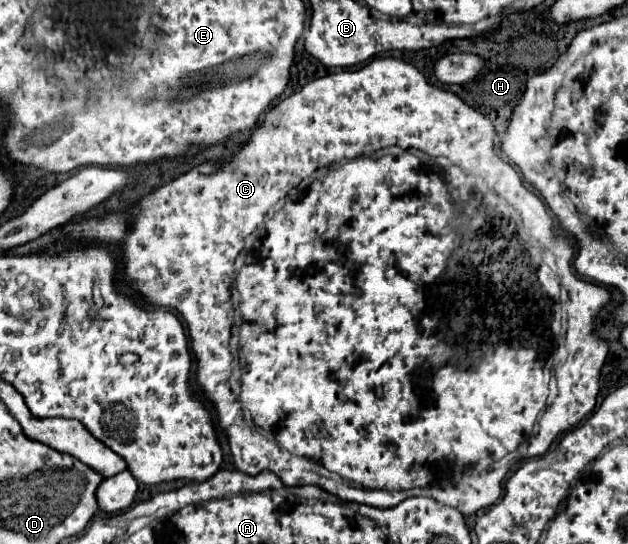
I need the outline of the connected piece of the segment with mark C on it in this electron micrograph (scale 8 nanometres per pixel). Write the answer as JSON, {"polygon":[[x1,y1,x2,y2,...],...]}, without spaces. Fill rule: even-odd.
{"polygon":[[374,58,362,70,328,74,324,78,306,84,298,94,282,100,276,108,272,108,266,114,264,124,254,130,250,142,240,152,236,152,230,162,224,164,206,162,202,166,196,166,184,176,140,198,130,210,110,212,102,218,68,222,62,226,62,232,72,240,86,240,86,244,118,246,122,250,122,262,124,262,124,284,130,290,142,294,152,306,174,310,184,318,190,330,192,352,196,356,196,386,206,398,212,400,216,408,218,424,228,434,228,444,232,450,232,460,236,470,252,476,260,474,262,470,270,470,286,486,314,484,326,490,328,494,338,496,340,500,346,502,352,500,370,506,382,504,382,508,394,506,400,500,410,496,428,496,428,498,432,496,436,502,456,508,464,516,468,516,482,508,492,506,498,500,500,484,506,472,510,470,510,464,502,462,500,466,496,466,496,470,490,470,490,466,502,460,506,454,514,452,520,444,524,444,535,427,538,426,536,436,532,434,532,442,528,442,530,458,542,456,558,434,572,430,594,410,596,394,600,390,600,370,608,356,608,342,598,336,596,322,600,312,612,300,610,292,604,286,584,282,572,270,574,241,572,240,571,244,566,234,556,230,552,216,548,214,542,198,538,198,522,184,521,175,516,172,512,164,504,162,496,154,494,144,496,144,496,130,490,118,486,118,484,114,468,106,458,94,438,88,416,66,404,60],[388,146,400,146,404,152,396,156,386,154,382,158,370,156,374,150,388,148],[406,148,420,148,432,154,432,156,426,154,426,158,444,157,448,166,447,163,446,168,442,168,436,162,428,162,428,164,420,162,418,160,420,154,416,154,416,158,408,158],[280,200,284,200,280,210,276,210,272,218,264,222,260,242,256,244,256,260,254,263,242,266,236,276,234,260,244,246,244,238,256,230,256,226,264,220,266,212],[234,278,236,278,236,290,240,292,238,308,244,320,240,326,240,350,238,350,240,394,234,394,228,382,232,376,232,366,230,366,232,354,228,348,228,338,231,337,234,315,230,293],[522,340,557,340,558,347,554,350,554,342,526,342,530,346,522,346]]}

